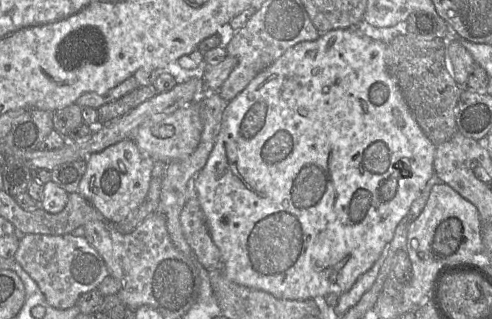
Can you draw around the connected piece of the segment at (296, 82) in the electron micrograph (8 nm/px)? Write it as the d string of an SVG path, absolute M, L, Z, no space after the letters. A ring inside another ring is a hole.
M357 28L334 29L325 33L321 33L320 37L315 41L300 42L289 48L281 57L279 57L269 67L261 71L234 99L228 102L224 110L221 129L216 138L213 150L204 166L199 172L195 180L197 198L205 215L206 223L210 235L220 250L221 254L221 271L230 280L237 284L262 290L270 293L279 299L304 300L314 299L317 296L324 296L327 293L341 294L348 291L353 284L366 273L379 258L384 247L392 240L396 227L400 221L408 214L412 203L419 197L424 190L427 182L434 175L434 158L436 146L426 137L421 130L417 121L413 117L402 93L388 71L386 66L386 44L381 41L371 39L361 34Z

